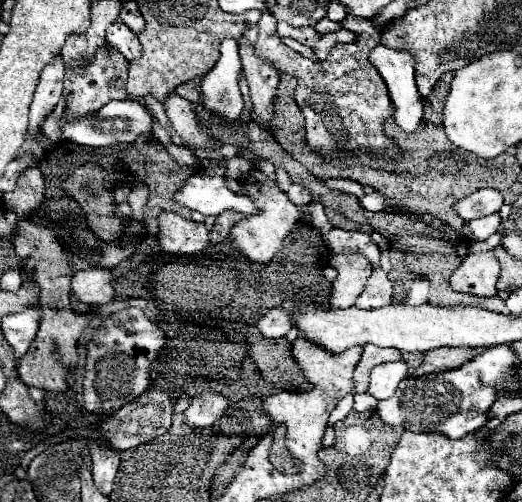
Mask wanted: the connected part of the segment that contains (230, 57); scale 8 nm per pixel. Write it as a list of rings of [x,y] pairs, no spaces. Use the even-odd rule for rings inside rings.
[[[224,39],[220,43],[218,63],[202,79],[202,105],[210,111],[220,111],[230,121],[238,119],[244,109],[244,99],[238,89],[240,71],[238,43],[234,39]]]

